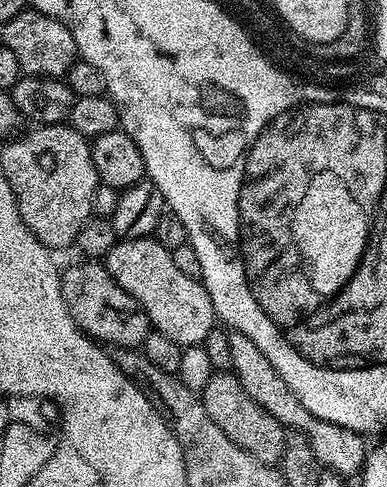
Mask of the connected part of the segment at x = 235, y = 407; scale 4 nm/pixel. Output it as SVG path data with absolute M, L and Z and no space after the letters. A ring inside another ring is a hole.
M213 371L210 382L206 382L204 387L202 399L206 406L206 414L210 414L210 418L214 418L214 426L218 426L218 430L222 430L222 434L226 434L226 438L230 438L235 444L242 446L242 450L246 450L246 454L258 458L258 462L273 466L279 465L286 430L275 418L266 414L266 410L262 410L262 406L258 406L258 402L254 402L254 398L250 398L250 394L246 394L246 390L242 390L242 382L238 382L235 374Z

